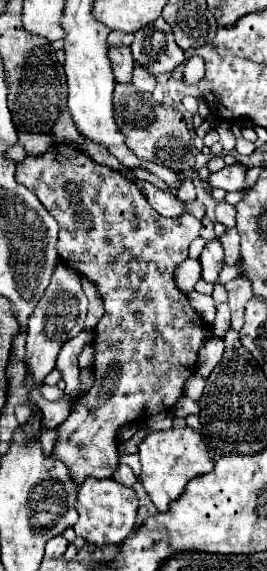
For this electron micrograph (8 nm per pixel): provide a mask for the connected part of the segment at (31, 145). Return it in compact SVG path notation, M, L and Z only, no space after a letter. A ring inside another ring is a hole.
M18 132L18 142L24 146L24 150L26 152L30 152L30 154L42 154L44 150L48 150L50 146L52 146L52 142L50 142L50 138L44 134L44 136L40 136L40 134L26 134L26 132Z

